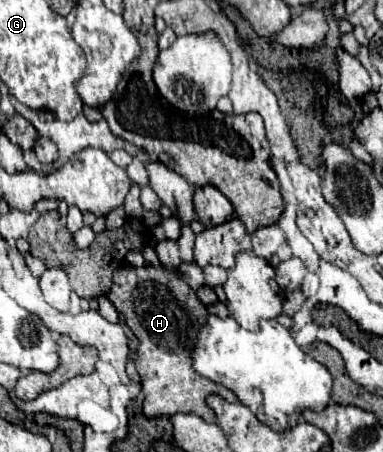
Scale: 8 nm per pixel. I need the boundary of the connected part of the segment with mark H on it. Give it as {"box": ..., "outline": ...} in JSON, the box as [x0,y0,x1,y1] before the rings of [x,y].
{"box":[109,266,237,422],"outline":[[[155,266],[117,268],[113,274],[109,300],[117,312],[123,312],[125,324],[139,338],[135,368],[141,376],[141,390],[145,394],[145,416],[173,416],[177,412],[185,412],[197,414],[205,422],[215,422],[215,414],[205,404],[205,398],[209,394],[219,394],[229,402],[237,400],[231,390],[199,376],[191,366],[191,350],[209,312],[197,300],[195,292],[187,286],[181,274]]]}

